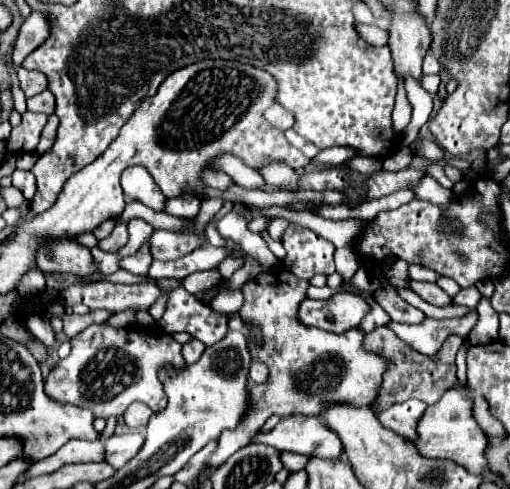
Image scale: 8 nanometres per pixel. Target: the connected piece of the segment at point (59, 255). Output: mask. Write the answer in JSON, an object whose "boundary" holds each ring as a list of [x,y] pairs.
{"boundary":[[[62,239],[62,243],[54,243],[54,247],[42,247],[42,251],[38,251],[38,267],[43,272],[70,272],[80,277],[98,273],[90,249],[70,239]]]}

